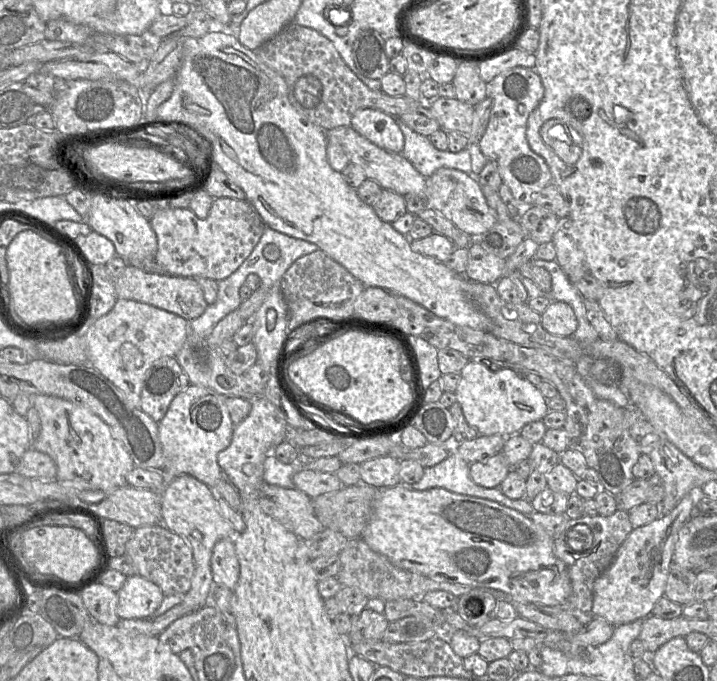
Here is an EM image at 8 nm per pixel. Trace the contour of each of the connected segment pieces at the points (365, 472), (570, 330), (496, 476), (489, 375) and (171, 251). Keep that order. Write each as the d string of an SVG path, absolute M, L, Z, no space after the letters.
M391 456L369 459L360 464L361 483L376 489L393 487L401 483L400 461Z
M552 301L541 314L542 327L551 335L573 337L578 322L573 308L560 301Z
M500 452L486 460L471 463L469 466L470 478L474 483L485 488L499 488L506 478L511 466Z
M468 361L460 372L460 381L455 390L455 395L467 423L479 435L484 436L501 435L508 437L517 434L527 423L542 420L549 411L547 399L542 395L538 387L520 377L516 370L497 366L495 362Z
M214 198L205 219L199 219L189 208L158 209L149 220L157 236L157 252L154 259L170 275L223 280L235 272L258 244L265 230L265 223L247 200Z

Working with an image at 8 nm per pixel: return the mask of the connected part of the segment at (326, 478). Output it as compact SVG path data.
M302 466L293 476L293 486L311 499L343 487L335 473L324 473Z

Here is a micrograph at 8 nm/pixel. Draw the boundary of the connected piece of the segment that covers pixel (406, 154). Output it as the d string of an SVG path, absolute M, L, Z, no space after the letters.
M400 117L395 118L404 135L404 148L401 154L423 177L432 176L440 168L453 168L474 176L467 148L458 153L440 151L431 144L429 137L413 131Z

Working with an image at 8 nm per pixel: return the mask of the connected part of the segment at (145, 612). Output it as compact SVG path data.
M137 574L126 578L117 596L116 614L121 620L151 618L164 599L159 586Z

